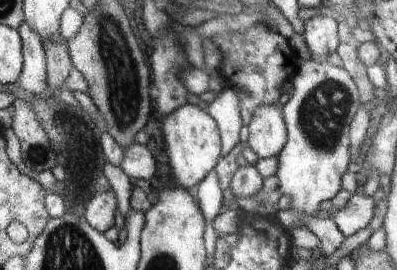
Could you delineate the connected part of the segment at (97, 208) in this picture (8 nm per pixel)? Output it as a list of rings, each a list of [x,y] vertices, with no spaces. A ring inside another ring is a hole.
[[[109,189],[92,197],[83,216],[98,233],[106,233],[114,227],[115,212],[118,210],[114,191]]]

